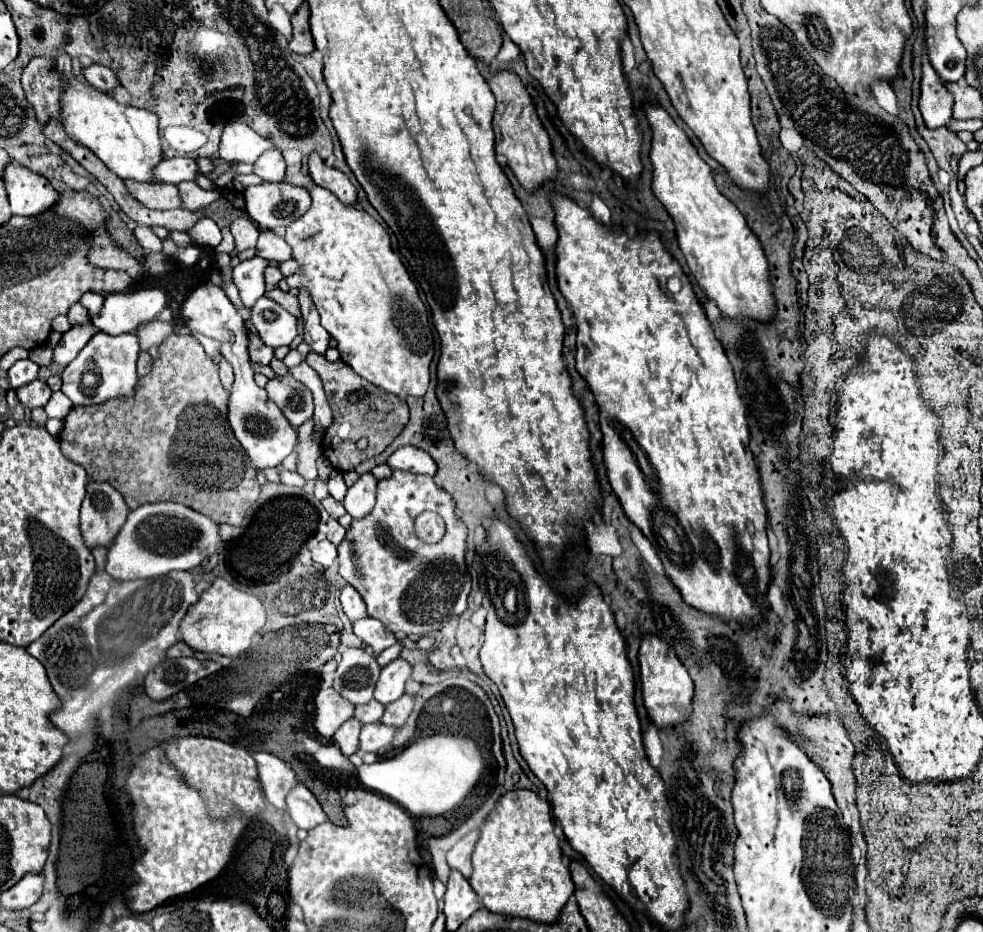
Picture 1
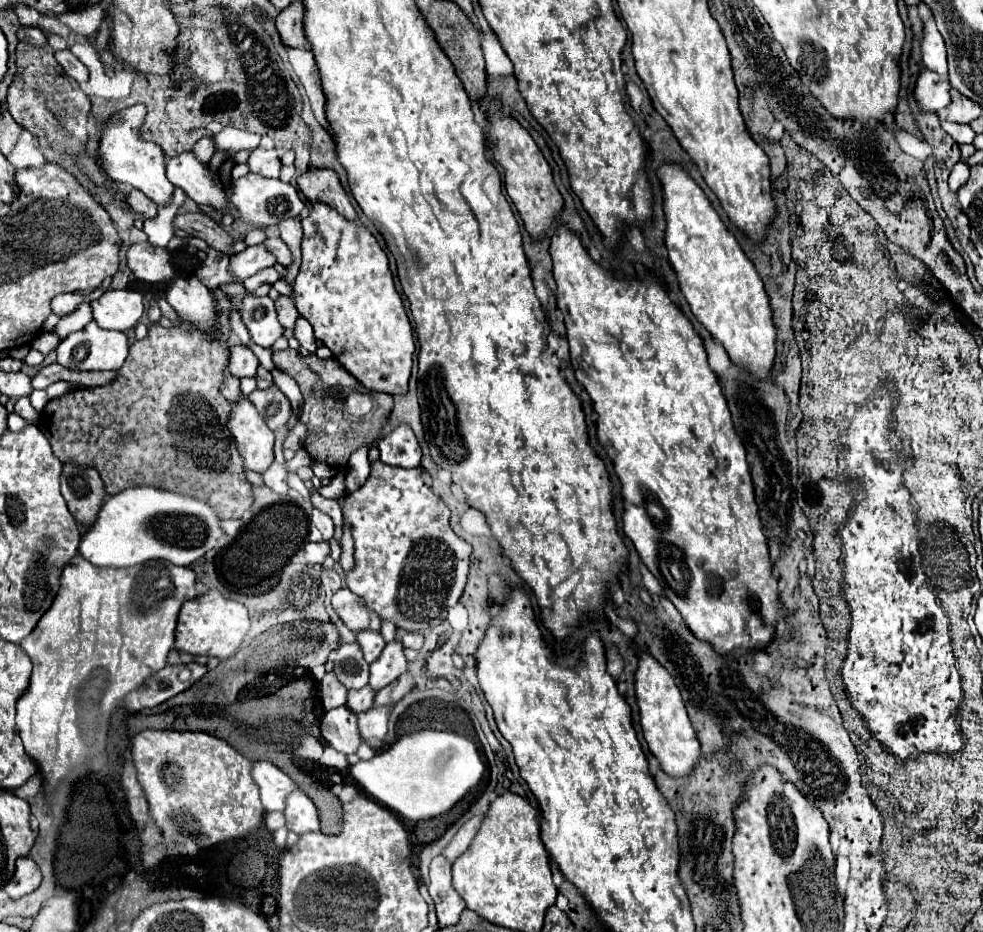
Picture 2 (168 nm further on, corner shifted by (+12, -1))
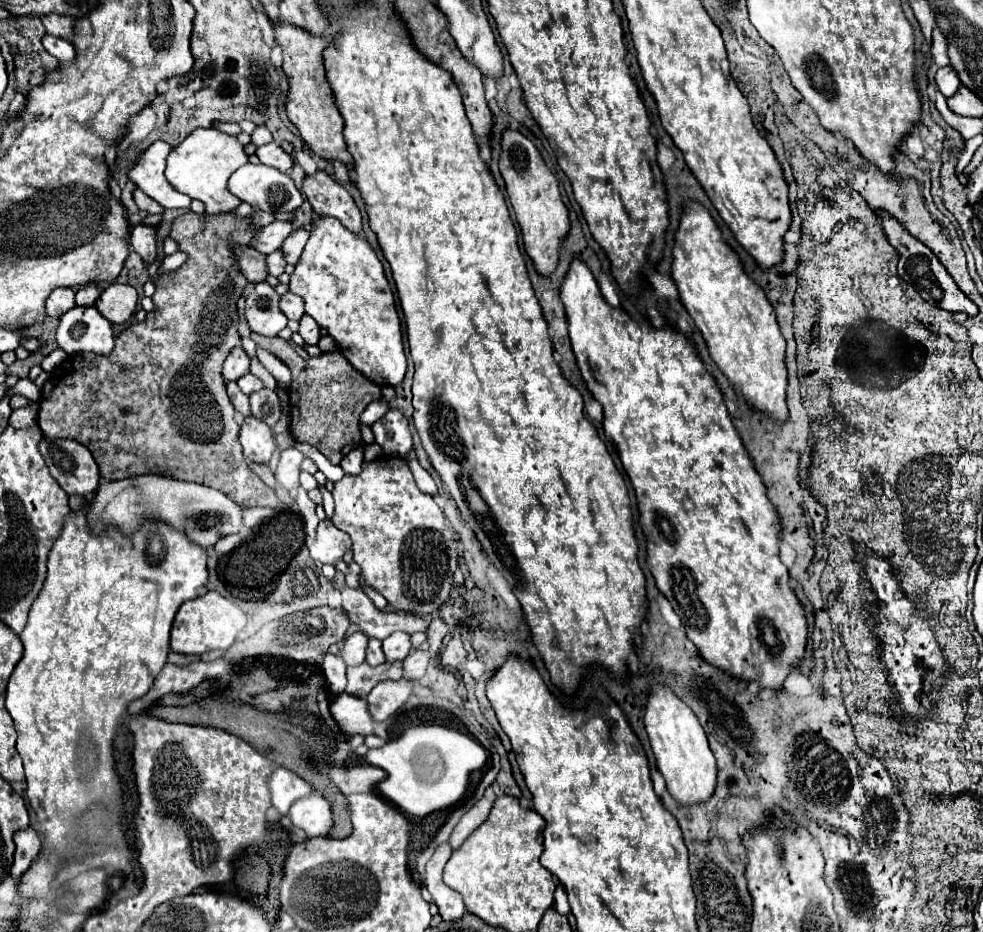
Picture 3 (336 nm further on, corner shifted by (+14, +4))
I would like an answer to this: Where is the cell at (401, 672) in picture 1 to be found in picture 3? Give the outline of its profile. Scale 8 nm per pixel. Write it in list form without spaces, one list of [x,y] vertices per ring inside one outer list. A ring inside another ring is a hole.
[[[393,633],[387,639],[383,639],[383,651],[387,655],[387,661],[397,661],[397,659],[405,659],[411,651],[411,643],[409,643],[409,635],[405,633]]]

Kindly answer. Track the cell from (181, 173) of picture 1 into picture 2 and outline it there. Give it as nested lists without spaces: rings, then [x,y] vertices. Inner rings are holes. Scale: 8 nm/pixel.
[[[193,152],[167,160],[167,178],[173,186],[183,188],[185,194],[197,204],[211,204],[217,210],[227,204],[223,188],[215,182],[215,174],[209,166],[201,164]]]

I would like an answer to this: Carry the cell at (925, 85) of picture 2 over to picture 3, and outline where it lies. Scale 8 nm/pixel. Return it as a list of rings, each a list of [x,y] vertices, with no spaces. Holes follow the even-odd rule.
[[[951,65],[939,69],[935,81],[937,81],[939,91],[941,91],[945,97],[951,97],[951,95],[959,89],[959,85],[961,85],[961,81],[959,81],[959,77],[957,77],[957,71],[955,71]]]

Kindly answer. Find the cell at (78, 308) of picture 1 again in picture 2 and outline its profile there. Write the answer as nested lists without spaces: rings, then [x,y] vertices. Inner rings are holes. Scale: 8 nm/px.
[[[91,292],[91,294],[61,294],[61,296],[55,296],[53,302],[51,302],[51,310],[57,314],[57,316],[67,316],[71,314],[73,310],[77,310],[79,304],[83,302],[91,302],[99,296],[99,292]]]

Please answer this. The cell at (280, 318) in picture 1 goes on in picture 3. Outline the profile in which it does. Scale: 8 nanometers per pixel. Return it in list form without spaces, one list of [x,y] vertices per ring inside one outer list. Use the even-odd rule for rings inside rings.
[[[257,283],[245,301],[245,317],[251,331],[275,337],[285,325],[287,317],[279,309],[279,295],[269,283]]]

